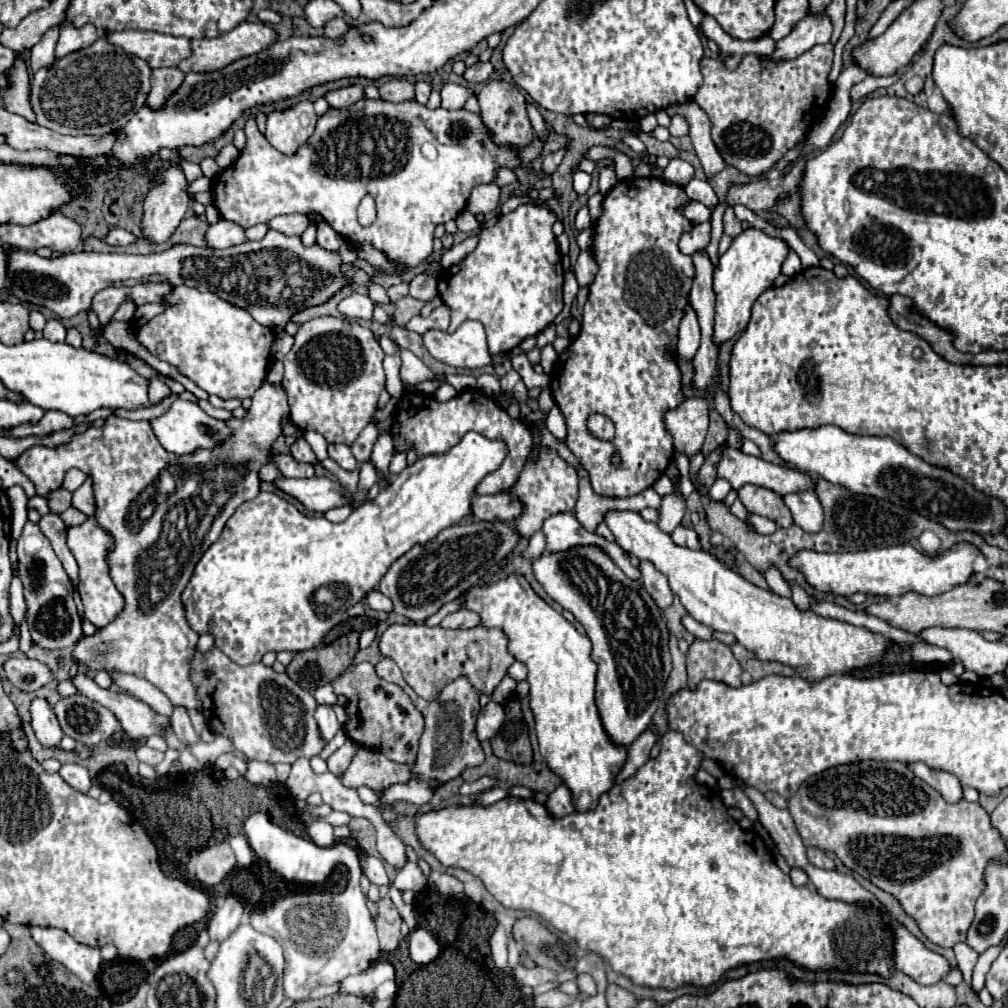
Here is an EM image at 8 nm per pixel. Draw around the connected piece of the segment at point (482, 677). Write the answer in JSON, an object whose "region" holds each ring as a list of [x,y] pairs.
{"region":[[[424,623],[410,625],[390,625],[380,637],[380,653],[396,661],[402,669],[406,683],[420,685],[420,695],[426,701],[434,701],[440,691],[456,681],[458,677],[468,677],[468,681],[478,689],[480,695],[492,695],[506,675],[514,657],[506,649],[506,637],[500,629],[442,629],[428,627]]]}

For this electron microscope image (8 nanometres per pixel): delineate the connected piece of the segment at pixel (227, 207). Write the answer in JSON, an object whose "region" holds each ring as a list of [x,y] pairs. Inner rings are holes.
{"region":[[[362,97],[346,109],[328,109],[318,119],[316,131],[294,155],[284,155],[274,149],[268,139],[258,131],[256,119],[248,117],[246,147],[240,151],[238,159],[226,167],[220,175],[212,179],[212,199],[220,215],[244,227],[254,227],[258,223],[268,223],[278,215],[290,213],[320,213],[326,223],[352,247],[370,243],[382,251],[388,259],[400,261],[402,265],[416,267],[432,253],[434,227],[456,219],[468,201],[470,191],[476,185],[492,183],[496,165],[506,165],[514,169],[518,165],[516,151],[510,147],[498,147],[488,137],[480,115],[466,109],[446,111],[442,107],[428,109],[416,101],[390,103],[384,99]],[[426,145],[434,145],[434,157],[424,153]],[[364,195],[372,195],[376,201],[378,217],[372,225],[362,227],[358,223],[358,205]]]}

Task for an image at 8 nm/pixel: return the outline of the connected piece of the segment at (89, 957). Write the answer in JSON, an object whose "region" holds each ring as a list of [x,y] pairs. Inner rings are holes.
{"region":[[[30,927],[34,941],[44,949],[48,957],[68,967],[80,981],[94,983],[100,971],[100,949],[74,941],[64,929],[54,927]]]}

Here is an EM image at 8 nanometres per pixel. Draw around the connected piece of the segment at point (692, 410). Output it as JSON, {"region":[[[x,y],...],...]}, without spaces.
{"region":[[[684,399],[678,407],[664,411],[664,425],[674,439],[676,455],[684,453],[690,459],[702,449],[708,431],[708,409],[706,399]]]}

